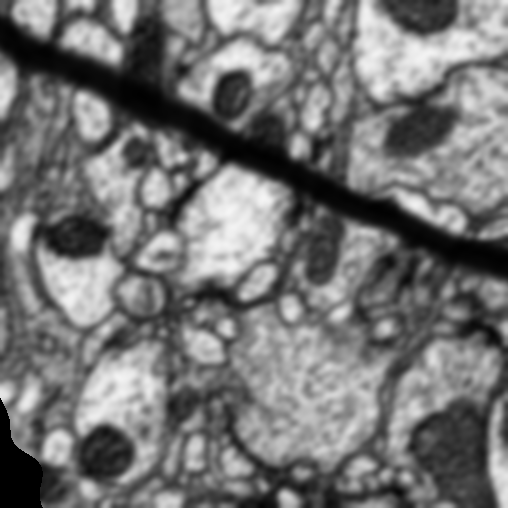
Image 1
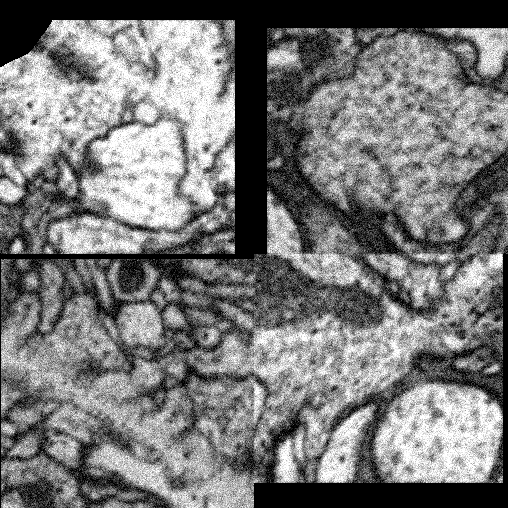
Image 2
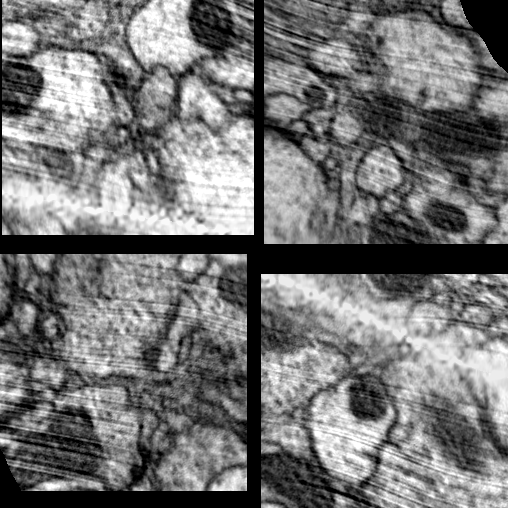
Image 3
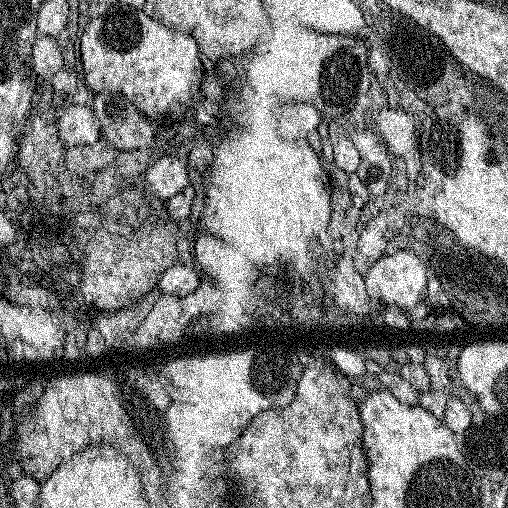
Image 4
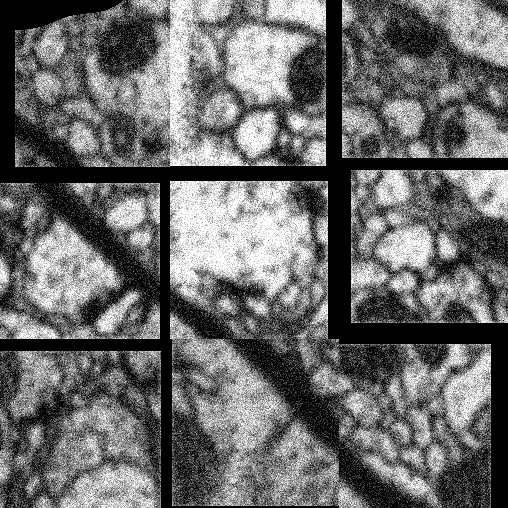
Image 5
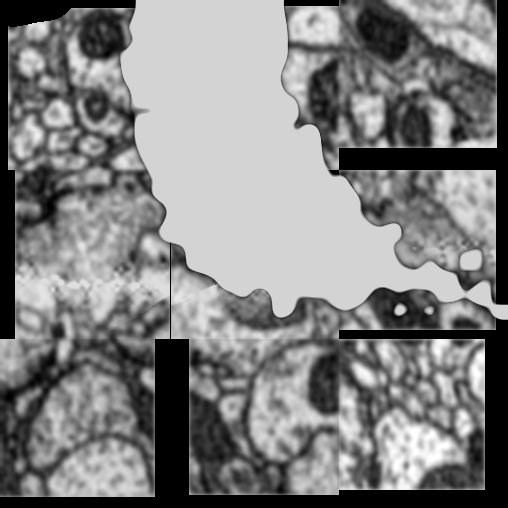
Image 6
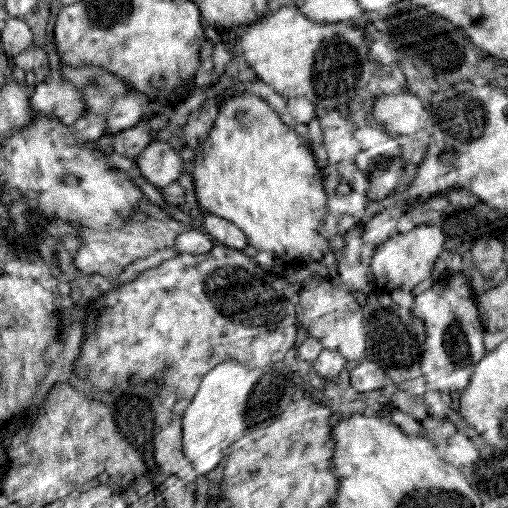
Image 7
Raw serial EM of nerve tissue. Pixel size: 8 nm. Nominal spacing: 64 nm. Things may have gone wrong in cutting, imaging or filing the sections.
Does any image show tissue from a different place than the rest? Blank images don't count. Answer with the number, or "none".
2

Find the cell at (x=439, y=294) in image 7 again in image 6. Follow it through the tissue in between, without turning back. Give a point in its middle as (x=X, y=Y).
(x=466, y=315)

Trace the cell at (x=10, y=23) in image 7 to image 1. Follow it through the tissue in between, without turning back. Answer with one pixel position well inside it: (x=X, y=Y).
(x=170, y=501)

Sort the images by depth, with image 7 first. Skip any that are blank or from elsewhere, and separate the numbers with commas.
7, 4, 6, 5, 3, 1

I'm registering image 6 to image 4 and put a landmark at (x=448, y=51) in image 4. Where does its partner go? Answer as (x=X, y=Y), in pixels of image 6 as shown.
(x=412, y=26)

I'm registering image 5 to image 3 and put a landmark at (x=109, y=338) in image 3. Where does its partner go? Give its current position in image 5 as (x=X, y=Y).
(x=70, y=270)

